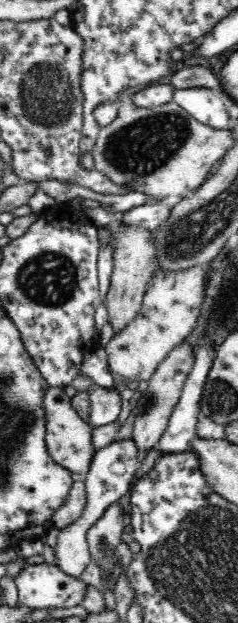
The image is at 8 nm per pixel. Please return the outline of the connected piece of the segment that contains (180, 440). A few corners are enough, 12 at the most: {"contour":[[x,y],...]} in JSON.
{"contour":[[200,343],[182,395],[158,441],[184,453],[196,435],[214,347]]}

